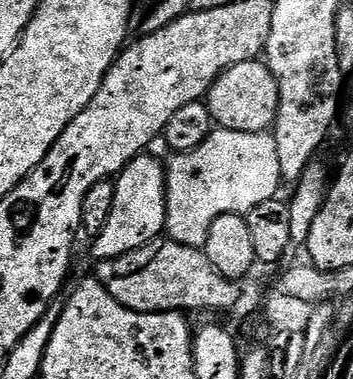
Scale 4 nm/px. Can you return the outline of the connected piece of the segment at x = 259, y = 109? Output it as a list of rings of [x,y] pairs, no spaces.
[[[261,59],[245,60],[221,72],[208,93],[210,117],[218,128],[227,128],[229,132],[265,132],[273,129],[277,106],[276,78]]]

